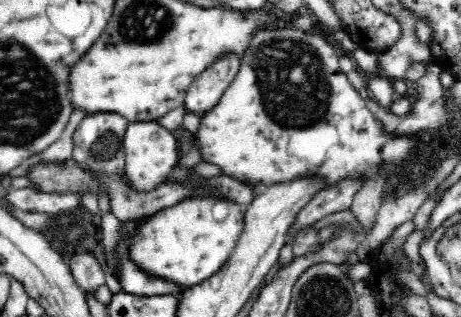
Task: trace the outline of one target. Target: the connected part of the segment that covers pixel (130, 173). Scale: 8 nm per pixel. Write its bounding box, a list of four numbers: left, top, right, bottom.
[124,122,180,194]

